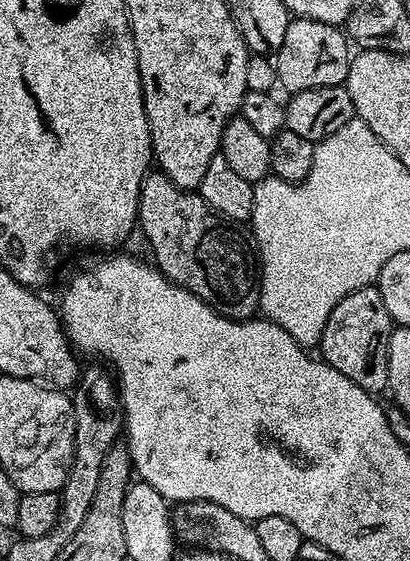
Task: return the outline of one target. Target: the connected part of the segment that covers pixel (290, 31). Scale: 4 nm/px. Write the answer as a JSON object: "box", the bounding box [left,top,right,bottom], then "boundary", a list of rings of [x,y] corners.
{"box":[275,16,351,94],"boundary":[[[302,16],[290,19],[287,26],[287,34],[283,38],[283,46],[275,54],[275,63],[277,66],[277,83],[283,89],[286,88],[286,93],[292,94],[295,92],[302,92],[303,90],[315,90],[323,86],[342,86],[345,83],[347,74],[349,73],[349,62],[351,59],[351,51],[349,52],[350,41],[347,39],[346,33],[342,31],[336,24],[328,24],[327,22],[315,22],[311,18],[303,18]]]}

